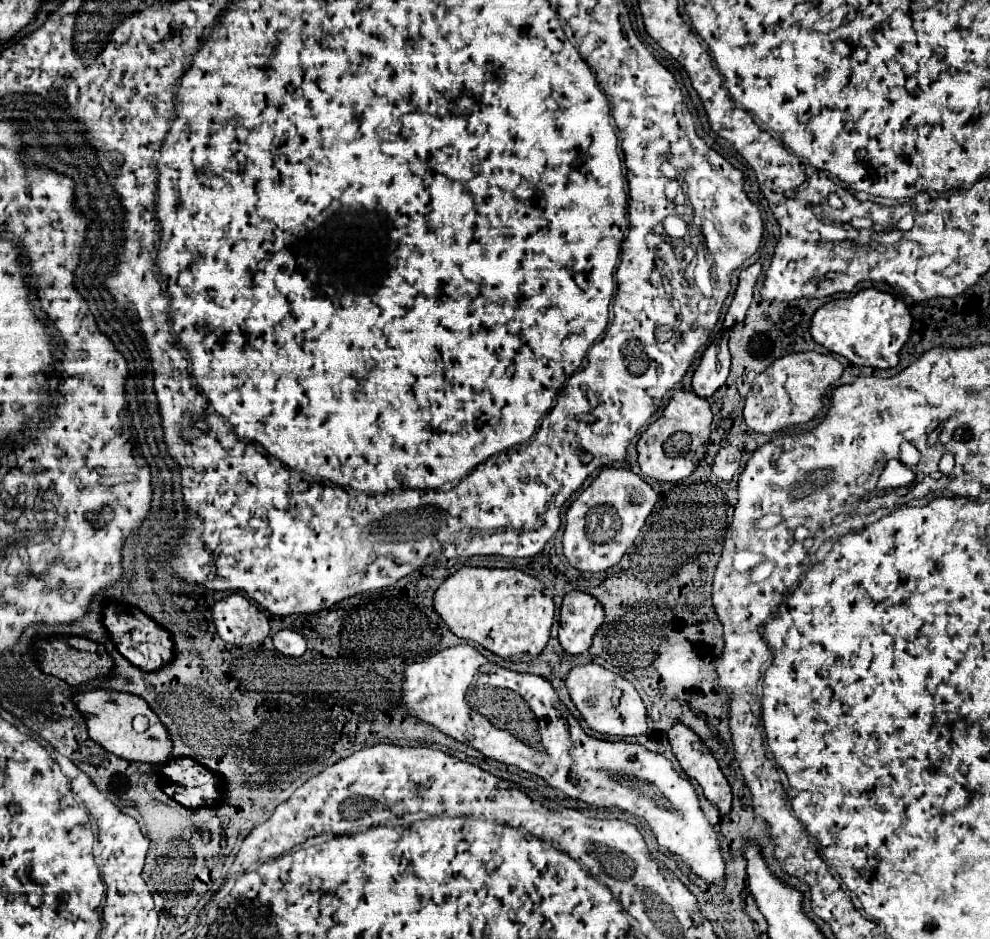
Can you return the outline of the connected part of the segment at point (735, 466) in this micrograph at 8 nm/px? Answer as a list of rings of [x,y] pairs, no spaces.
[[[723,446],[713,460],[713,474],[721,480],[731,480],[741,468],[741,452],[735,446]]]

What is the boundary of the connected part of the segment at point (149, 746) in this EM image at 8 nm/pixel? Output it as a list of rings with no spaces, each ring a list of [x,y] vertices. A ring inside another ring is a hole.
[[[93,688],[87,692],[75,692],[73,694],[73,704],[77,710],[83,714],[89,738],[97,742],[101,748],[107,752],[121,756],[125,760],[135,760],[135,762],[147,762],[147,764],[165,764],[171,756],[171,738],[167,734],[167,728],[161,724],[161,720],[153,714],[149,704],[141,700],[139,696],[127,694],[127,692],[117,692],[117,690],[105,690],[105,688]],[[135,716],[147,716],[149,728],[139,734],[133,730],[133,718]]]

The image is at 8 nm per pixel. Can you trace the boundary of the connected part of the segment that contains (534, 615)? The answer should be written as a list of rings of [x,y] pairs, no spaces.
[[[467,566],[459,568],[437,588],[433,596],[433,608],[457,638],[471,640],[483,646],[485,650],[493,652],[495,656],[513,662],[529,662],[541,654],[541,650],[549,640],[549,630],[555,612],[553,598],[545,594],[545,588],[537,578],[513,568],[499,570],[499,568],[467,568]]]

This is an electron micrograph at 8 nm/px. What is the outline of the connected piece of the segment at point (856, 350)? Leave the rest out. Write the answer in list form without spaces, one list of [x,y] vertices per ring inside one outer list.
[[[865,288],[865,290],[859,290],[853,298],[839,298],[839,300],[833,300],[833,302],[827,302],[825,306],[821,306],[811,320],[811,336],[817,344],[825,346],[833,354],[845,356],[849,362],[853,362],[857,366],[893,368],[899,364],[899,352],[911,336],[911,326],[913,326],[913,316],[903,300],[899,300],[887,292],[875,290],[875,288]]]

